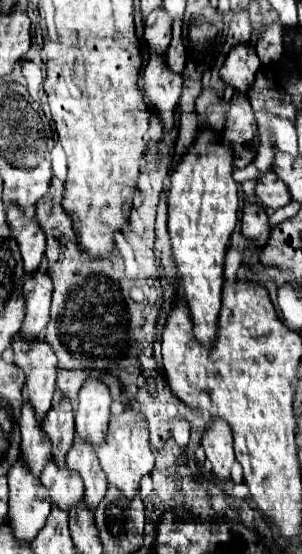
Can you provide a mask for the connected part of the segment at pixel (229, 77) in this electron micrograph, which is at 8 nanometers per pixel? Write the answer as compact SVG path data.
M243 41L237 43L221 69L221 79L225 85L233 85L235 93L245 93L249 85L253 85L253 77L257 75L261 63L255 53L255 43L253 41Z

